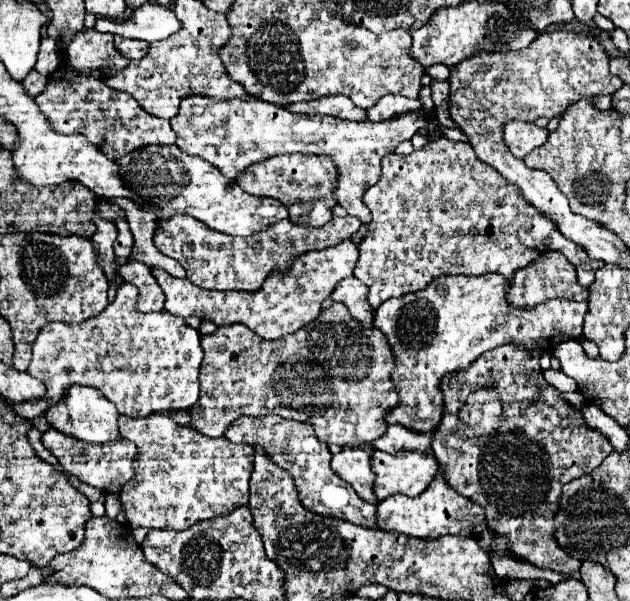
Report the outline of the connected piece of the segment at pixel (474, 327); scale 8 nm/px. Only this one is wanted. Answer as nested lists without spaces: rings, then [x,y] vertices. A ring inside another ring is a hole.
[[[499,273],[487,275],[443,275],[429,283],[427,289],[409,293],[405,297],[389,299],[381,303],[375,311],[373,325],[381,329],[395,353],[397,367],[393,371],[393,383],[399,393],[401,403],[387,415],[387,423],[403,425],[411,431],[433,431],[443,417],[443,393],[439,389],[439,381],[445,373],[457,371],[461,367],[469,367],[479,355],[499,345],[525,345],[525,347],[547,347],[555,349],[561,341],[579,339],[583,331],[583,319],[587,313],[587,303],[567,301],[567,299],[551,299],[533,309],[511,307],[505,299],[511,283],[505,281]]]

